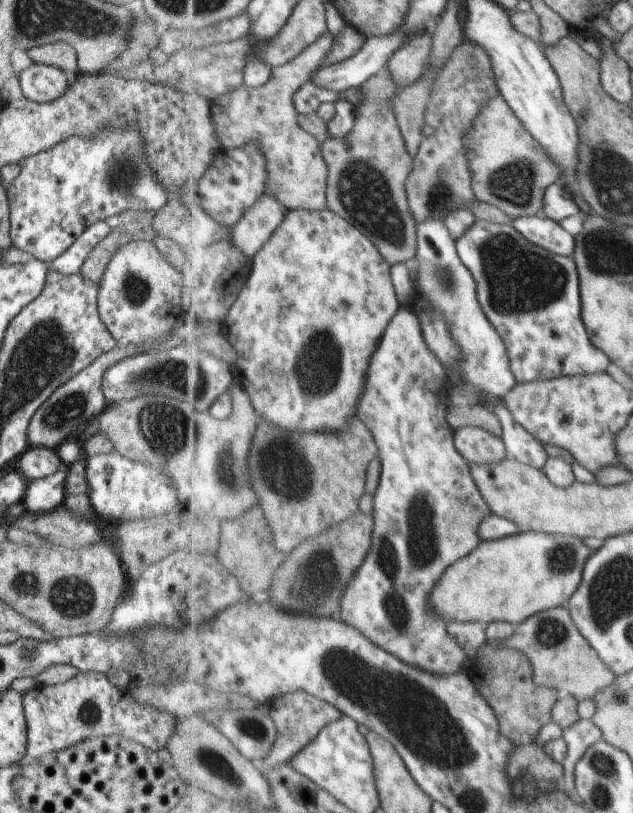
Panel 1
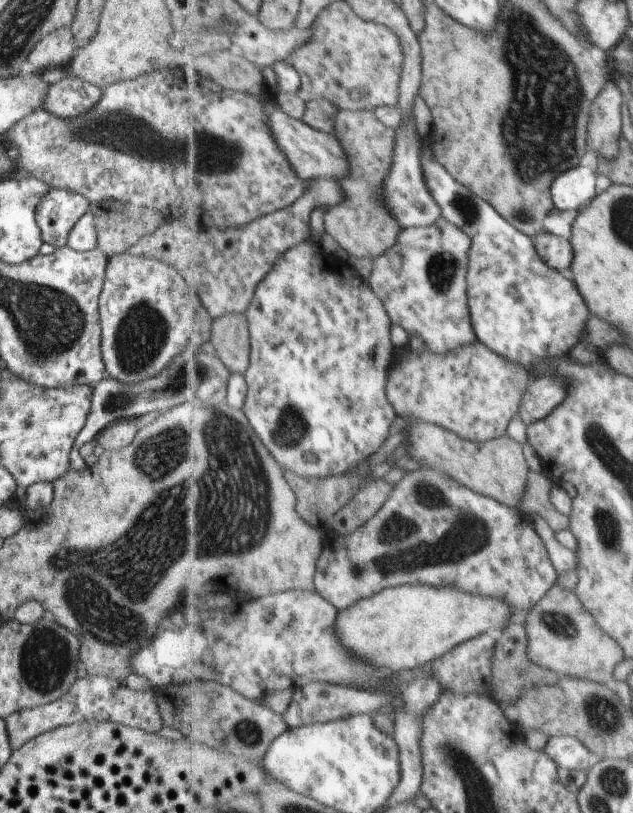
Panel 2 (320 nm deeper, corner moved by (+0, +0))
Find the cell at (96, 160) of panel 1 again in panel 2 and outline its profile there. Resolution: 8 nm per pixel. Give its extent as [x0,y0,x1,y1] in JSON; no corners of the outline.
[33,187,91,249]

